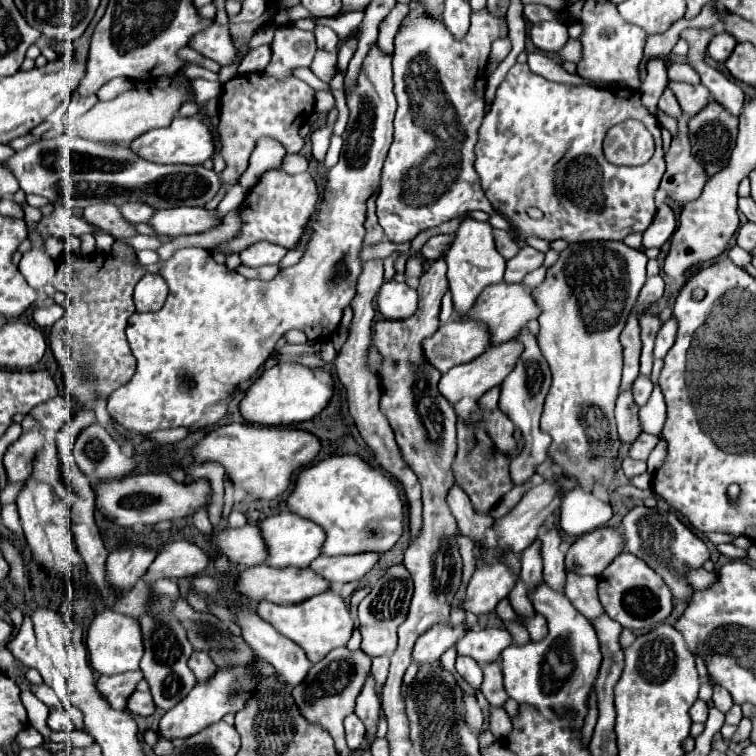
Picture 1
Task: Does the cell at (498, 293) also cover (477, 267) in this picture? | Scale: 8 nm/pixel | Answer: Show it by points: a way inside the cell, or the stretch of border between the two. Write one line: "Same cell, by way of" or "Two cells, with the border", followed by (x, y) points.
Two cells, with the border (464, 318), (472, 311), (481, 292), (484, 292), (487, 286), (504, 281)

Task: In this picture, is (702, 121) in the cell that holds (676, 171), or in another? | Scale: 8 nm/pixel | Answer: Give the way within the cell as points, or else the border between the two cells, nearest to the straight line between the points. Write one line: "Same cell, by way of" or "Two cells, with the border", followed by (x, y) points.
Two cells, with the border (690, 117), (688, 133), (692, 155), (701, 166), (705, 167), (707, 174)

